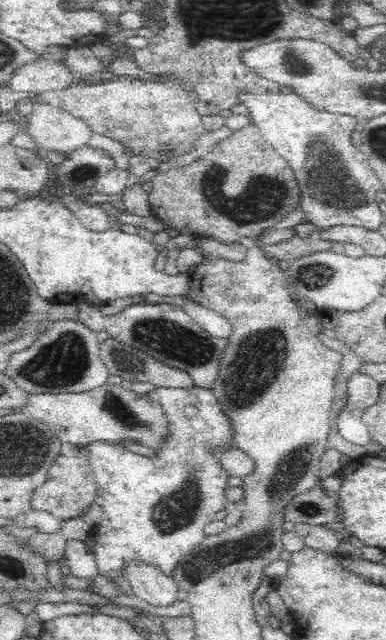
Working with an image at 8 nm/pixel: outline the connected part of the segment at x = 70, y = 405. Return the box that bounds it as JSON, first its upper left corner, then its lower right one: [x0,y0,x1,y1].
[23,383,170,451]

